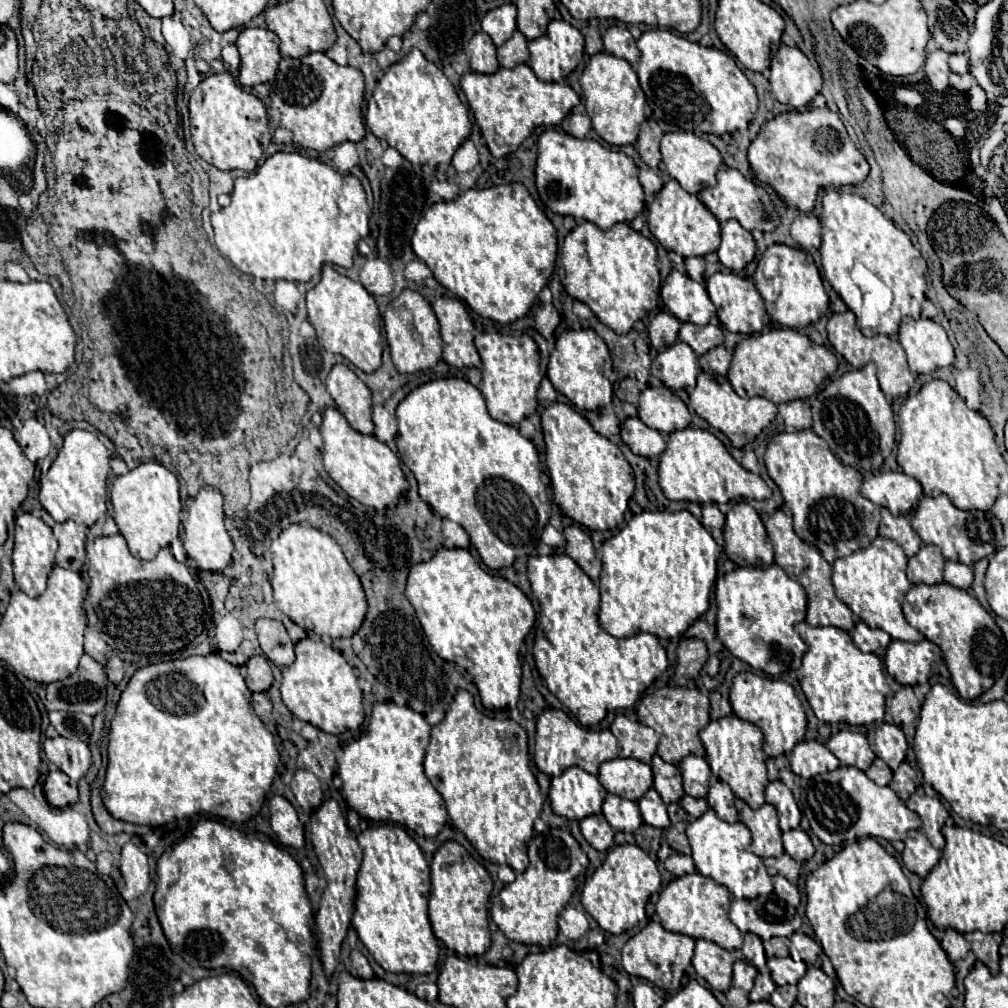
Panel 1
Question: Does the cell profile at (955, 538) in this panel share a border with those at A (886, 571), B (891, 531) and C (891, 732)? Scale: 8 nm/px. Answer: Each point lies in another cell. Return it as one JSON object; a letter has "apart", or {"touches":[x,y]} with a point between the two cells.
{"A":"apart","B":{"touches":[914,530]},"C":"apart"}

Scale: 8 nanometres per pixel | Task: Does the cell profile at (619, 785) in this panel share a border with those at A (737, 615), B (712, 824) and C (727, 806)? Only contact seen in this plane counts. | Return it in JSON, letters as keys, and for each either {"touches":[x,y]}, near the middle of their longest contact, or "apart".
{"A":"apart","B":"apart","C":"apart"}

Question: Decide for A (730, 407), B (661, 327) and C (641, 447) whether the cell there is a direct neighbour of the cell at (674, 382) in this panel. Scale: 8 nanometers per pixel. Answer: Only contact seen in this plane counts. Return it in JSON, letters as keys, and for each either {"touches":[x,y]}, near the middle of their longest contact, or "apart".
{"A":{"touches":[695,381]},"B":{"touches":[668,346]},"C":"apart"}

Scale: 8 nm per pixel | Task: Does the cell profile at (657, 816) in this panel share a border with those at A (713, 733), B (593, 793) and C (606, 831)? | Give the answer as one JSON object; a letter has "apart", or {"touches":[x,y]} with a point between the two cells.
{"A":"apart","B":"apart","C":"apart"}

